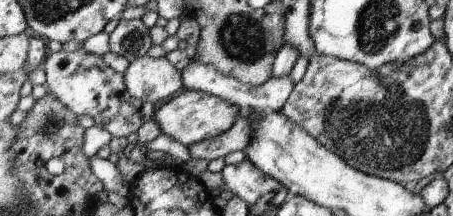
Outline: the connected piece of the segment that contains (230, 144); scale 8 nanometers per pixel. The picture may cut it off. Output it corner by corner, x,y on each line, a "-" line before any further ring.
239,114
227,131
199,143
189,144
186,149
190,160
205,159
210,162
214,159
223,159
227,153
233,151
243,152
249,145
249,139
251,139
251,123

